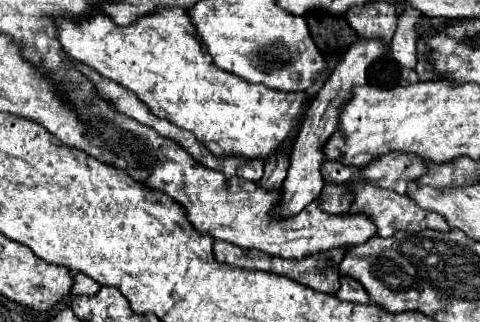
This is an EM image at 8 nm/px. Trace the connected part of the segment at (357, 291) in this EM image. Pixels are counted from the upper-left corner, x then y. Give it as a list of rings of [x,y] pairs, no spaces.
[[[341,275],[341,287],[337,291],[337,297],[343,301],[351,301],[351,303],[369,303],[367,293],[363,291],[363,285],[359,285],[359,281]]]

